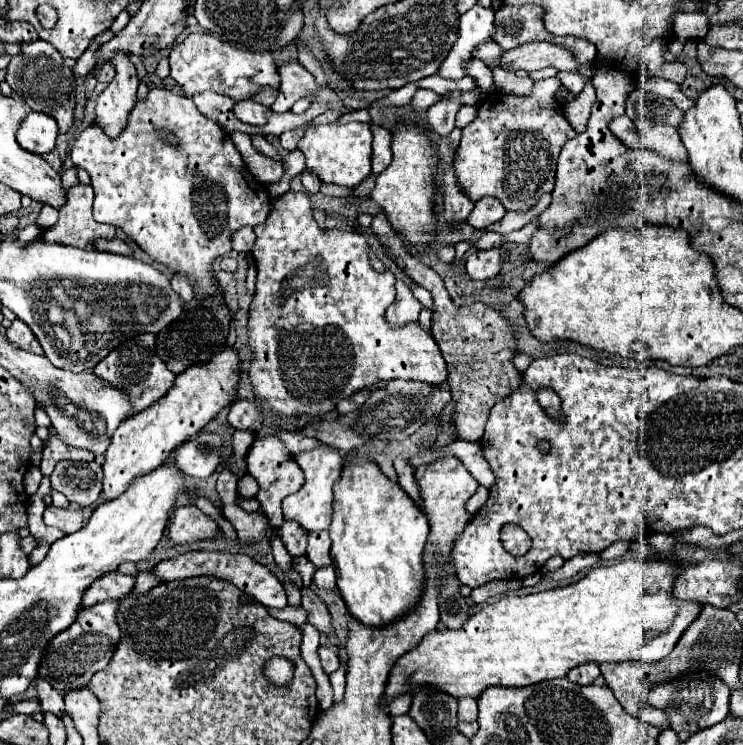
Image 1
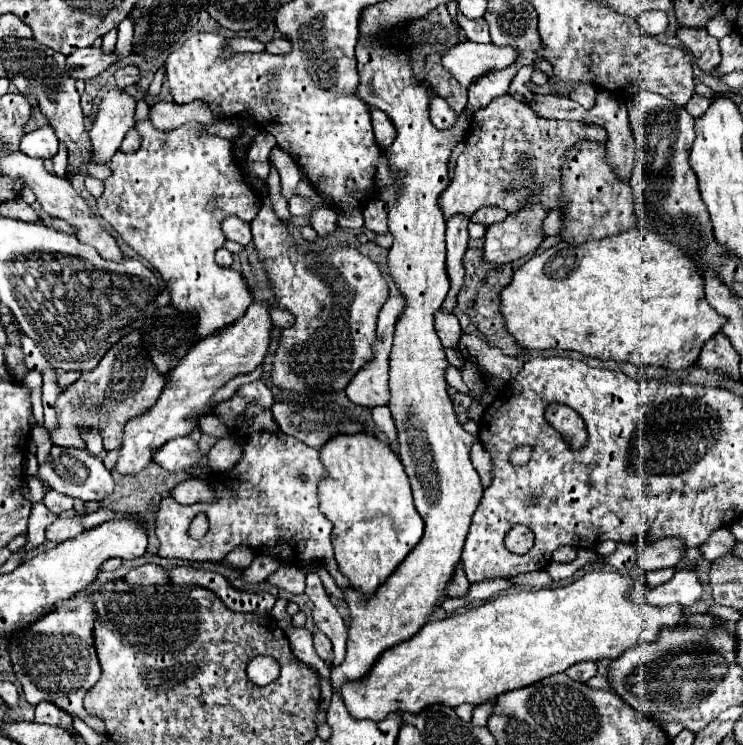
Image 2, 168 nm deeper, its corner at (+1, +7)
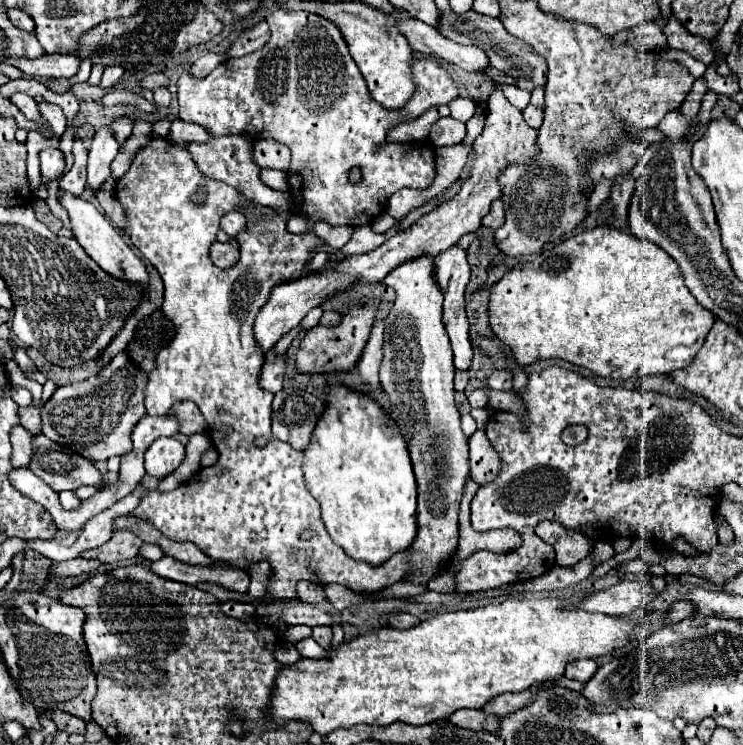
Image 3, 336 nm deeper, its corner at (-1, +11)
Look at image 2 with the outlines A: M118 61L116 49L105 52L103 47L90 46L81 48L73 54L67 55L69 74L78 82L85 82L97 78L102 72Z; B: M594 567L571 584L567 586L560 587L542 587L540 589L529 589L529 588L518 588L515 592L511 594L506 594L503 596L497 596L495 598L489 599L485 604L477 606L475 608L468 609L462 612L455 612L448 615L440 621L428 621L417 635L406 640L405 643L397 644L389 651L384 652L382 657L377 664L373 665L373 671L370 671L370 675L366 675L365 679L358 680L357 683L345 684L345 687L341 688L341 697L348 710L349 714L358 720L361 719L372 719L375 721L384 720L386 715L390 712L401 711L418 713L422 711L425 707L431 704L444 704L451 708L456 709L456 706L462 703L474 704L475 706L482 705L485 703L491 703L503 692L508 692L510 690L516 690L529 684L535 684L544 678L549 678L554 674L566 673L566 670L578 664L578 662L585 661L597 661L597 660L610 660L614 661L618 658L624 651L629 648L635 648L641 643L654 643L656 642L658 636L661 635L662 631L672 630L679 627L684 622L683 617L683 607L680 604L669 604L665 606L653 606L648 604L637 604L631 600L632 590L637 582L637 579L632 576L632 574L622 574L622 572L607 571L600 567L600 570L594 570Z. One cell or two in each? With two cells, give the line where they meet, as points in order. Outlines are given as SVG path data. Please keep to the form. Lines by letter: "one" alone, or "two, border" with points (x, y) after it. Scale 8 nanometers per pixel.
A: one
B: one

